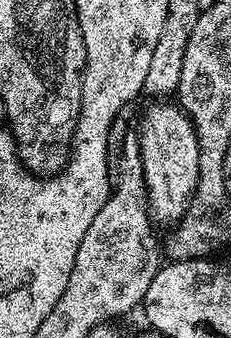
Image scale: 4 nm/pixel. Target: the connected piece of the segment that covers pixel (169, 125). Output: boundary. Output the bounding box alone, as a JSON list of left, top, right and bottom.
[138,101,200,229]

